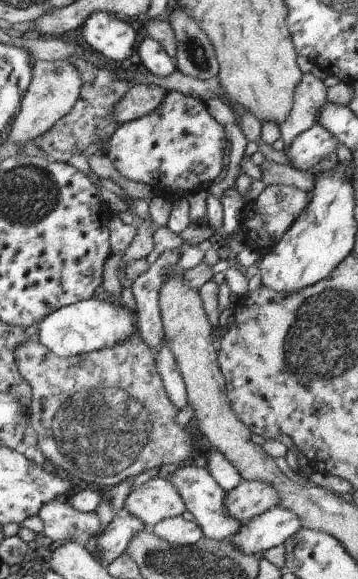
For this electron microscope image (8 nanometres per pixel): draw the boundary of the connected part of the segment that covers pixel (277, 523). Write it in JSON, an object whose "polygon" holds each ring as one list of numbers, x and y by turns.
{"polygon":[[276,506,251,518,250,521,242,523,239,526,239,531,228,542,238,547,240,552,246,555,254,555,258,554,258,552,266,552,269,548,282,544,300,528,302,528,300,519,293,512]]}

